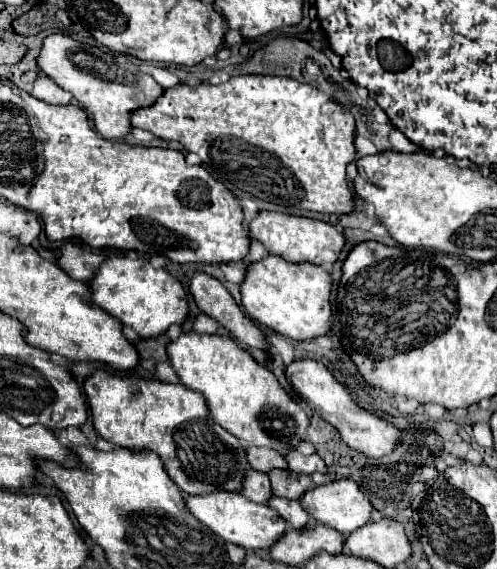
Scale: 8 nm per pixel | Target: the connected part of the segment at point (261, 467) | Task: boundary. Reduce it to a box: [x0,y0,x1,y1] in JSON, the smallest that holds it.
[248,447,288,473]

